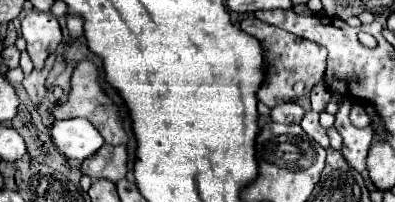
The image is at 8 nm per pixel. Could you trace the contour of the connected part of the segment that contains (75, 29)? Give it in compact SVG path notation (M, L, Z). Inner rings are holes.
M68 17L68 33L70 33L70 39L66 41L68 45L72 45L76 39L82 37L82 21L78 17Z

